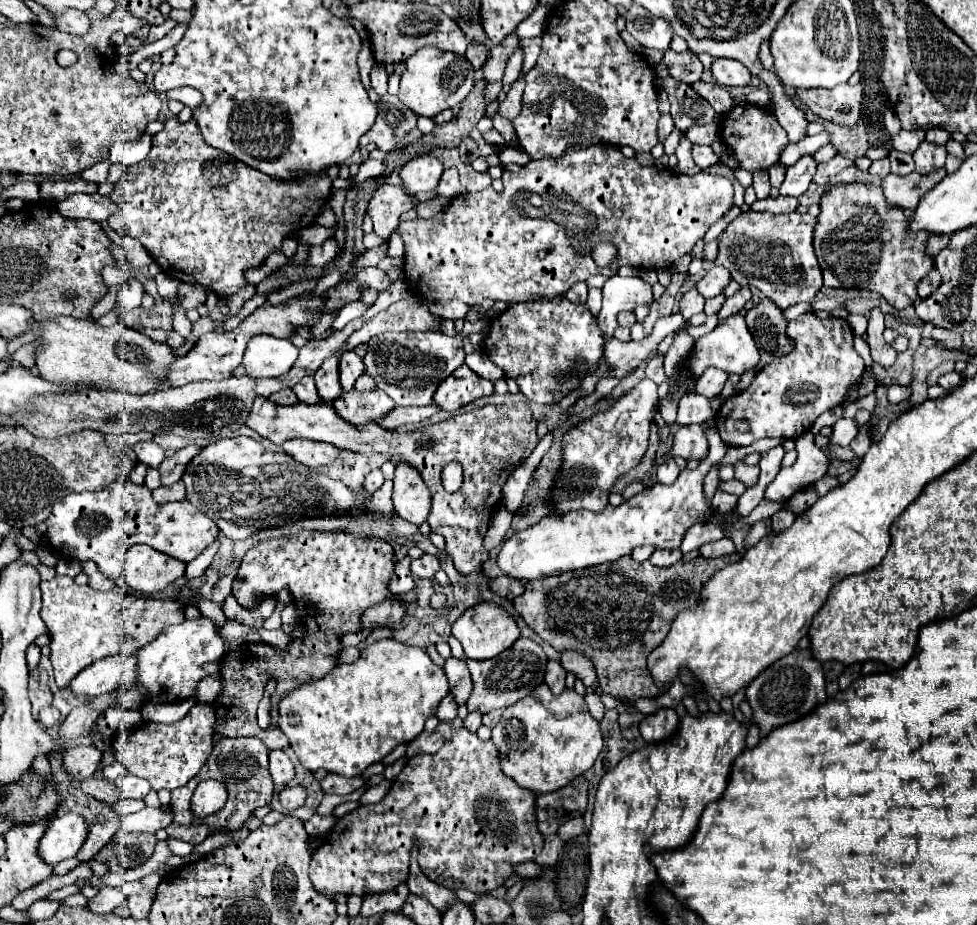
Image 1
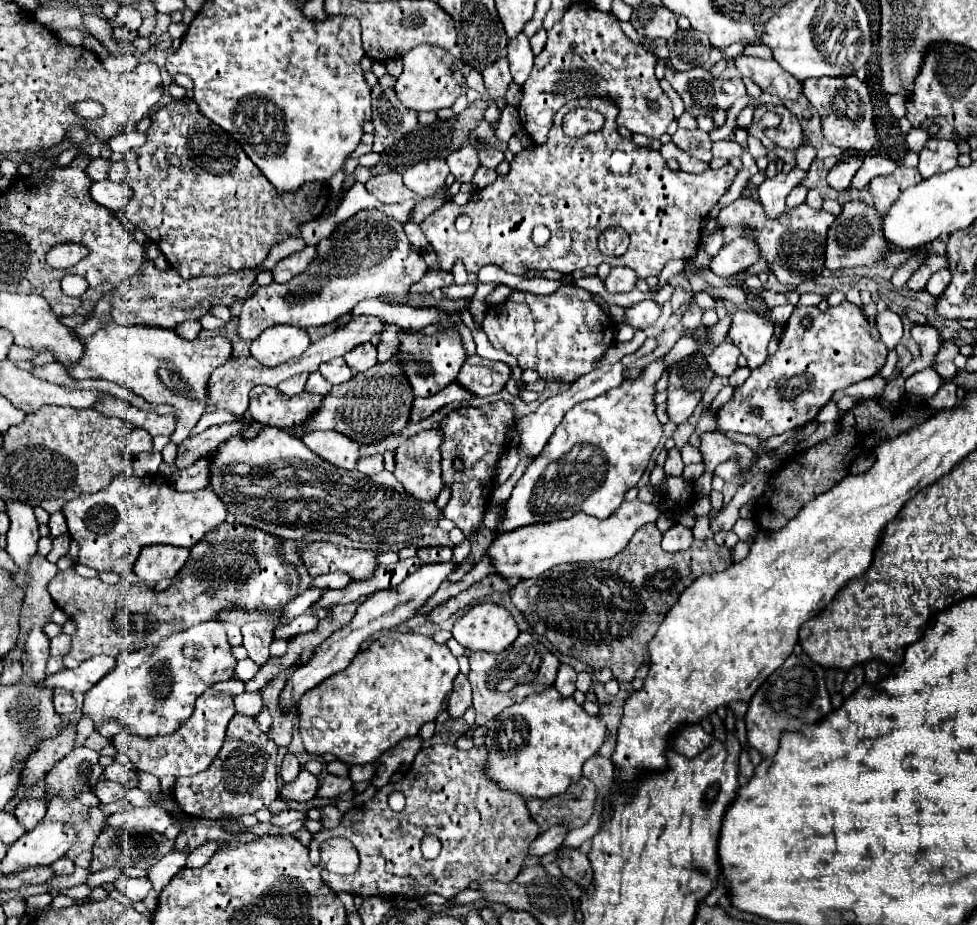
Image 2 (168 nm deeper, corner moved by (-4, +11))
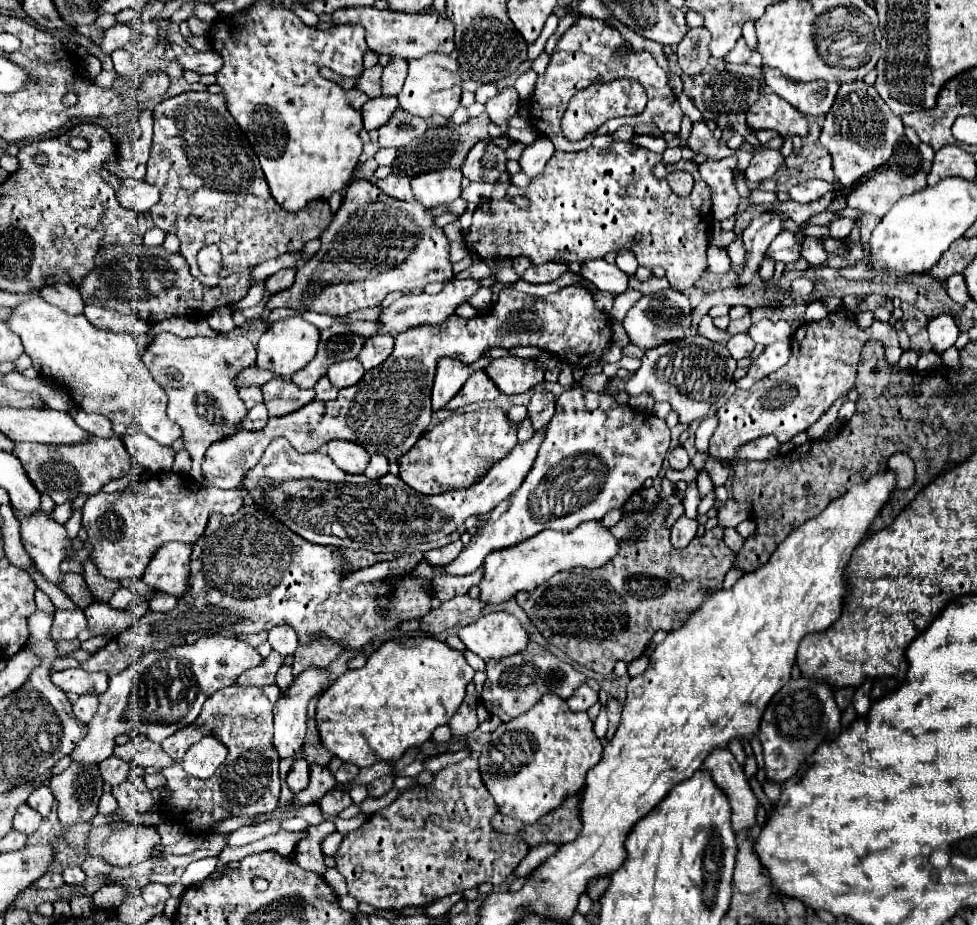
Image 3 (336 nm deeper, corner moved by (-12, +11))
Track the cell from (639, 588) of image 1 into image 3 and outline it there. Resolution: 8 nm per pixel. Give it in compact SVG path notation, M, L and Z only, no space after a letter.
M662 500L660 506L654 510L654 514L644 512L634 518L624 518L616 526L612 526L612 534L618 540L624 540L634 524L644 526L648 530L636 544L622 546L616 558L612 558L612 562L604 564L602 568L596 568L596 570L576 568L568 572L568 584L562 584L562 586L558 584L554 588L548 584L542 584L534 592L530 590L530 592L516 594L516 602L524 608L524 612L534 622L538 632L580 666L600 674L610 674L614 670L616 660L624 660L626 664L630 664L632 660L640 658L656 630L670 632L682 626L688 614L700 606L704 588L720 588L726 572L732 568L736 554L728 550L728 546L724 546L722 542L724 528L716 526L712 530L706 530L702 536L690 542L688 548L676 550L670 544L670 530L662 526L666 510L668 510L668 502Z

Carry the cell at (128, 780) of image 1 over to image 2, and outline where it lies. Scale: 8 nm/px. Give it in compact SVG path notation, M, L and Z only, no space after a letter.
M114 762L114 764L110 764L110 766L106 766L104 768L104 778L106 780L116 780L116 782L120 782L120 784L128 784L132 778L136 778L138 776L138 772L134 772L134 770L128 770L126 766L122 766L122 764L118 764L118 762Z

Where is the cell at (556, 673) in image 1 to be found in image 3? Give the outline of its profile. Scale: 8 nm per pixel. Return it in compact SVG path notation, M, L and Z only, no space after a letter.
M580 684L574 694L566 700L570 710L588 710L590 706L594 706L598 702L598 694L588 686L588 684Z

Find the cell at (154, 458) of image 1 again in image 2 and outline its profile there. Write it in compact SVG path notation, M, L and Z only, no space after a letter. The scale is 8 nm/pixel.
M134 428L128 436L128 448L132 454L140 454L140 452L152 452L152 436L146 430Z

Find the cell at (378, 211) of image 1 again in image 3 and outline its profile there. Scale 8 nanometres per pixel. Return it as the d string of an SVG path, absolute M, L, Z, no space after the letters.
M390 174L388 178L378 180L376 186L378 186L384 194L388 194L388 196L392 196L392 198L396 198L396 200L406 200L406 202L412 202L412 200L414 200L414 194L412 194L412 188L410 188L410 180L408 180L406 176Z

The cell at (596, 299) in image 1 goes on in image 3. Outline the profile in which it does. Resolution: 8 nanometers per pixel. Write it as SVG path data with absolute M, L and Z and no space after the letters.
M620 250L618 256L616 256L616 266L618 266L622 272L626 272L626 274L634 274L636 268L638 268L638 262L636 262L636 258L634 258L632 252Z

